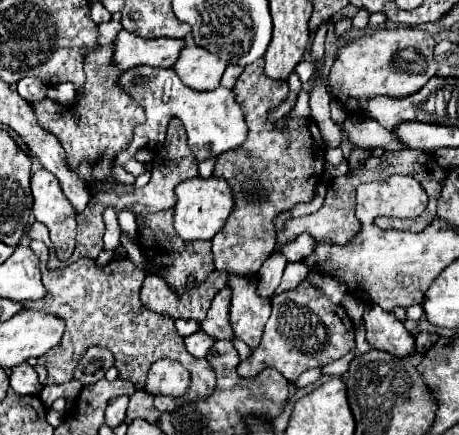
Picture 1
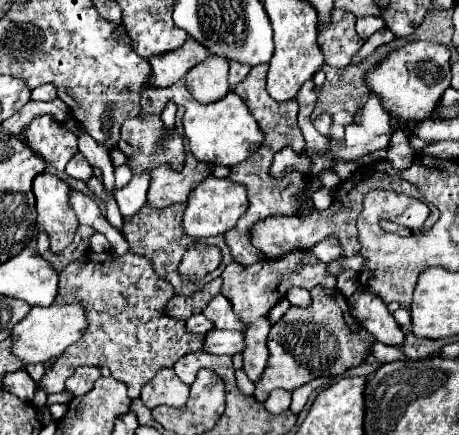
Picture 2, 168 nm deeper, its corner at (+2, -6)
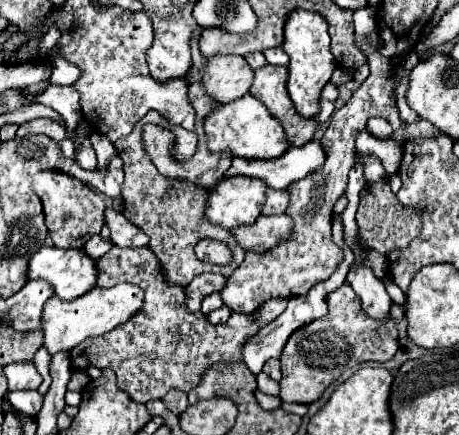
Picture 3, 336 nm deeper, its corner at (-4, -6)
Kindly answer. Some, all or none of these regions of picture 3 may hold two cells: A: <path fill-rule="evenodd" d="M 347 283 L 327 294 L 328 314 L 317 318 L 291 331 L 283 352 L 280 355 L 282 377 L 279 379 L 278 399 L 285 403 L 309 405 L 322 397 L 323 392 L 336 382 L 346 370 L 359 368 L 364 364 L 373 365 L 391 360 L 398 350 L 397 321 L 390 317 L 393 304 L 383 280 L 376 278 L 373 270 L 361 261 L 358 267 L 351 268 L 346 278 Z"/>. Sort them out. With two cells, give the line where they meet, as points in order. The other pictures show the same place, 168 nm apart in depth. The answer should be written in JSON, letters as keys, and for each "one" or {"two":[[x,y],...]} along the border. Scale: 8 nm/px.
{"A":{"two":[[346,284],[352,288],[359,298],[361,309],[367,316],[378,320],[391,317]]}}

